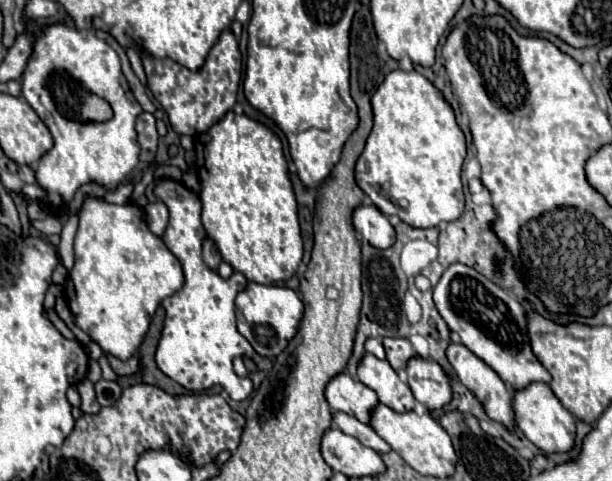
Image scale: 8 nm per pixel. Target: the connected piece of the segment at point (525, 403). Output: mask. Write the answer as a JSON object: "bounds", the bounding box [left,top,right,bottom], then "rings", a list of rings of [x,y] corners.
{"bounds":[514,382,576,454],"rings":[[[536,382],[536,384],[530,384],[524,390],[516,390],[514,392],[514,414],[516,414],[516,426],[542,452],[558,454],[558,452],[570,452],[574,448],[576,420],[560,404],[560,400],[554,396],[554,392],[550,390],[548,384]]]}

